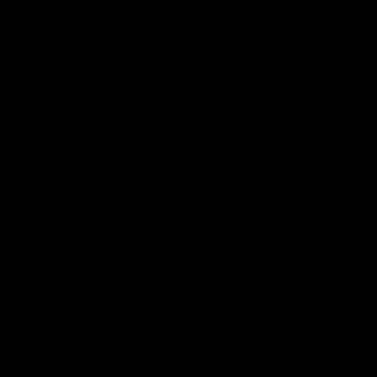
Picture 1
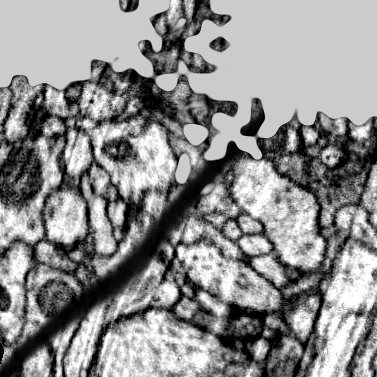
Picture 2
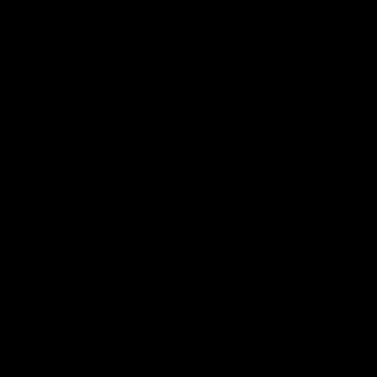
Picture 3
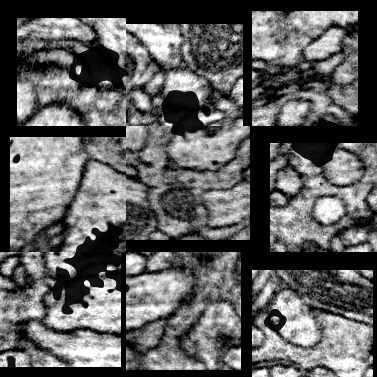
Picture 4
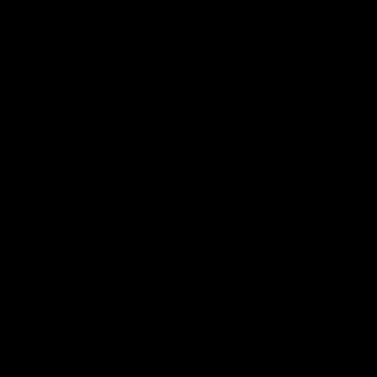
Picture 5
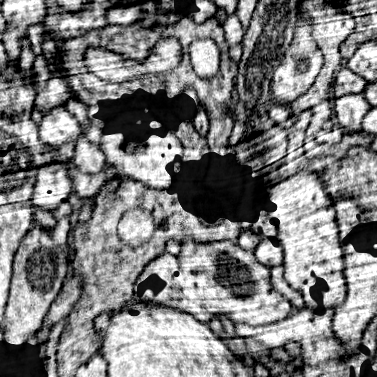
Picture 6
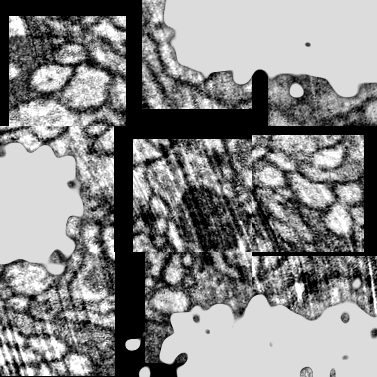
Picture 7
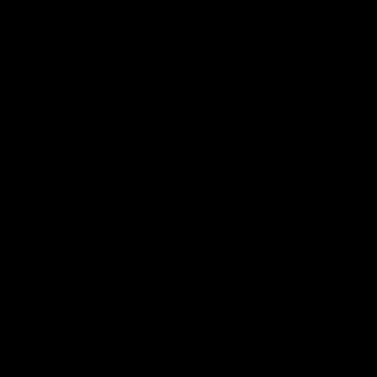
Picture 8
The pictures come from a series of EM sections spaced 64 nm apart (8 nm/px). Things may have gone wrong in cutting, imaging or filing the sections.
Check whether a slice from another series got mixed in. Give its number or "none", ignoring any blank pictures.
7

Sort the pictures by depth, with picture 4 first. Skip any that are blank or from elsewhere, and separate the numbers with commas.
4, 6, 2

